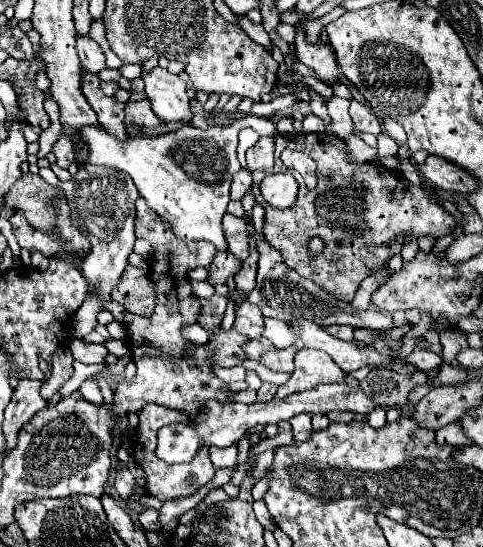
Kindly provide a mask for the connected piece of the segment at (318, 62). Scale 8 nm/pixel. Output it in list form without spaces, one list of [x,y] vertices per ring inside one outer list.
[[[296,23],[294,45],[296,45],[296,59],[300,63],[304,63],[306,67],[310,67],[318,75],[318,79],[322,79],[326,85],[332,85],[338,81],[340,71],[338,71],[338,63],[336,63],[336,53],[330,43],[326,43],[326,41],[310,43],[306,39],[304,25]]]

